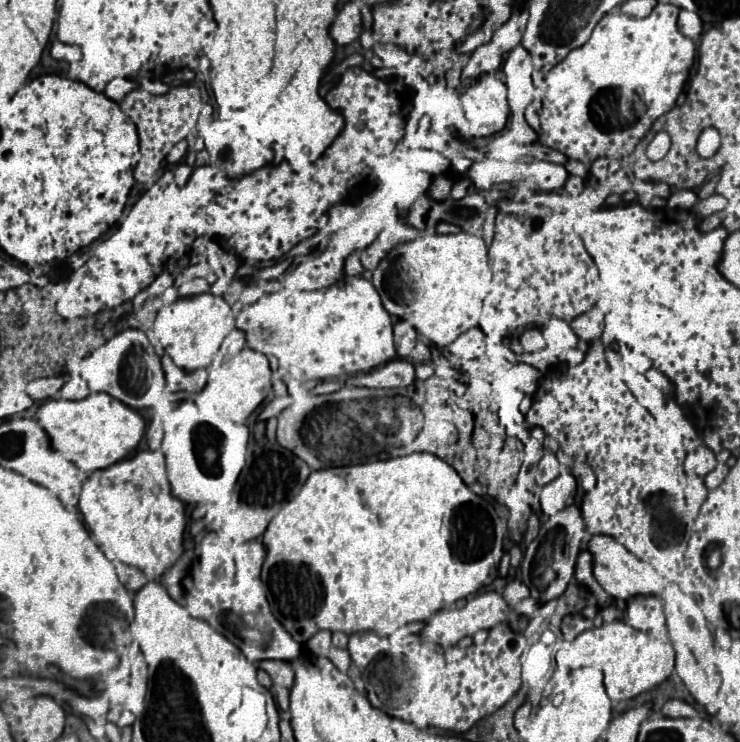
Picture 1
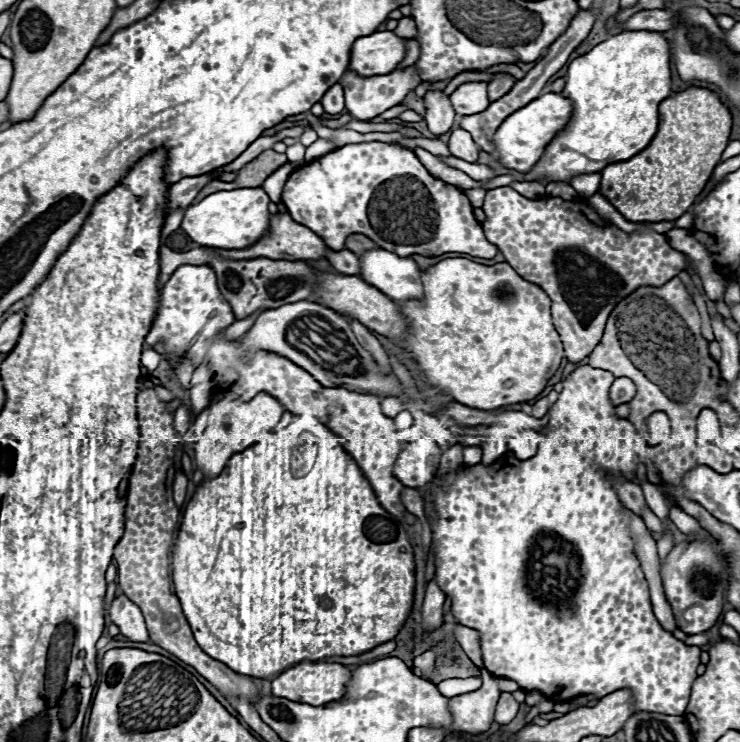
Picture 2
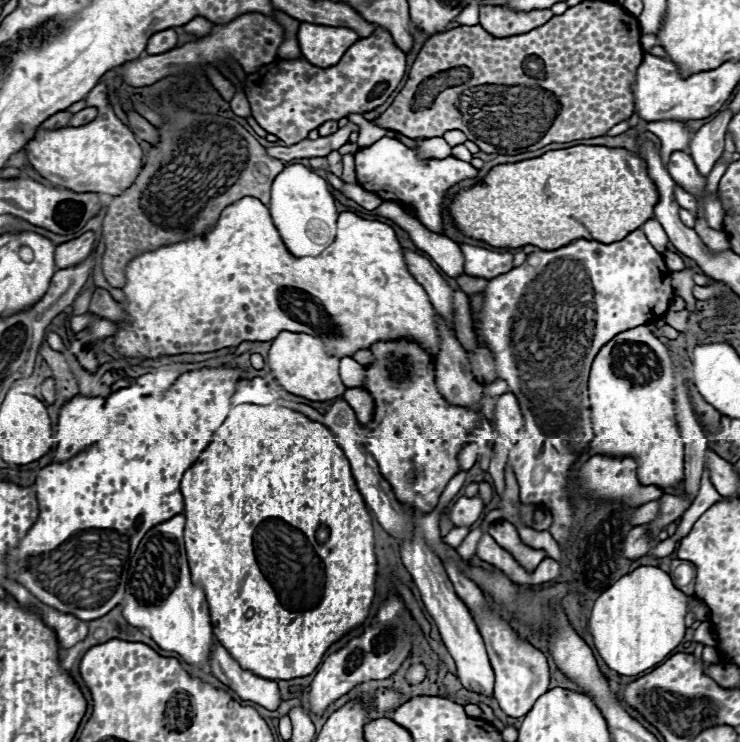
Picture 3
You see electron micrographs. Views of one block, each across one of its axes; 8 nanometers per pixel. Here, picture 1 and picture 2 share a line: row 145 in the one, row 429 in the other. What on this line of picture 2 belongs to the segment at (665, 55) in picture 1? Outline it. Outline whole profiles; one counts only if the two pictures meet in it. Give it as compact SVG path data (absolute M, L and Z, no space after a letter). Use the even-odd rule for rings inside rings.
M580 366L576 368L566 380L562 380L562 392L558 400L548 410L548 426L544 430L544 440L538 446L536 456L528 460L518 460L514 454L500 456L494 464L482 466L466 466L464 472L458 474L456 482L444 492L434 480L426 486L418 488L420 494L432 492L434 508L438 512L438 522L432 526L434 532L434 550L436 550L436 580L438 586L452 598L452 614L460 620L460 624L474 628L480 632L482 638L482 658L488 672L498 678L514 680L522 690L540 690L552 702L570 700L580 694L594 694L598 698L612 694L622 688L634 690L636 708L644 712L660 712L670 716L682 716L686 712L690 700L690 688L696 680L696 668L700 664L700 648L686 646L682 640L674 638L672 632L666 632L660 622L656 620L650 604L648 582L644 578L640 560L634 554L634 540L628 530L628 508L620 502L614 490L614 476L622 476L626 480L634 480L638 468L638 452L636 452L636 438L638 432L632 422L618 418L614 412L614 404L610 402L610 386L614 376L608 370Z

